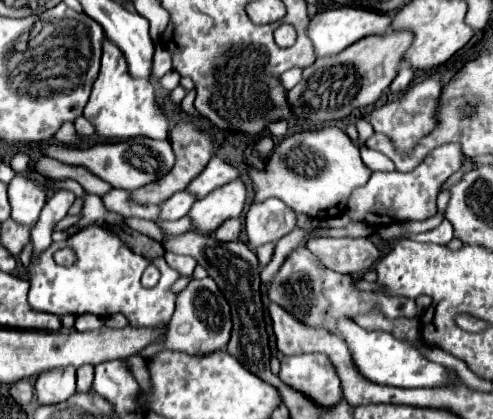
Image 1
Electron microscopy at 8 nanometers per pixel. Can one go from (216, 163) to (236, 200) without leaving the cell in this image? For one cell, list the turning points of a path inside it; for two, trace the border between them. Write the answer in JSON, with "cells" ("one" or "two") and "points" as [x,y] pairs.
{"cells":"two","points":[[197,199],[204,198],[212,190],[216,190],[216,188],[220,188],[220,186],[224,186],[224,184],[237,180],[240,177]]}

